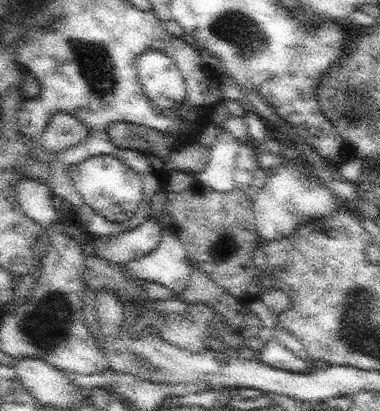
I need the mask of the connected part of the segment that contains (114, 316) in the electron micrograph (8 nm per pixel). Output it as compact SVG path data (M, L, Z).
M99 290L96 293L97 319L105 336L117 336L123 326L123 302L113 290Z

